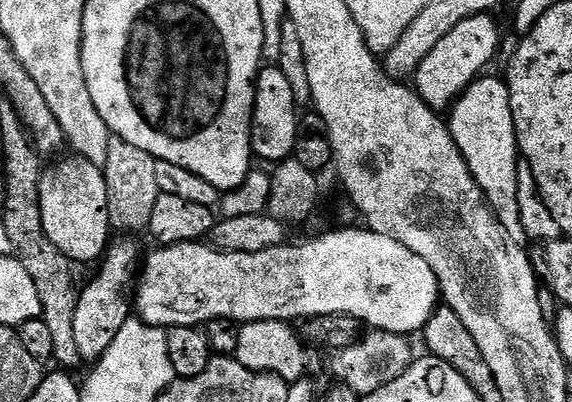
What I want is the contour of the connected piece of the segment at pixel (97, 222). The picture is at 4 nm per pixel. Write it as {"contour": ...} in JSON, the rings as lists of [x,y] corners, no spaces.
{"contour":[[[70,156],[64,161],[57,162],[56,165],[48,164],[43,170],[43,178],[39,186],[41,187],[41,219],[45,223],[45,235],[49,235],[49,239],[53,239],[53,243],[72,263],[98,262],[107,252],[109,238],[113,233],[109,223],[107,180],[100,166],[94,165],[89,159],[81,156]]]}

